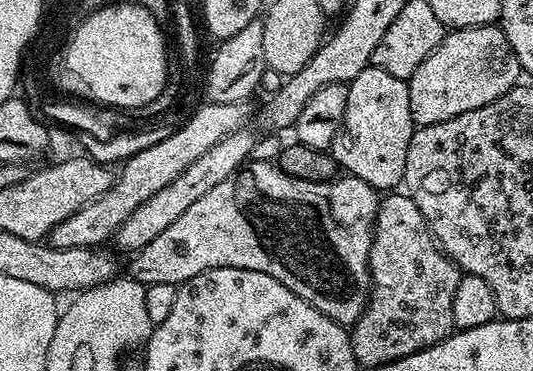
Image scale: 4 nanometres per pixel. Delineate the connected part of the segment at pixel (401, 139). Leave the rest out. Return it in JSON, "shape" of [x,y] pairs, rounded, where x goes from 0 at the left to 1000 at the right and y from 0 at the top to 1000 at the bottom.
{"shape":[[[689,181],[674,210],[657,221],[651,243],[651,296],[644,307],[640,348],[621,391],[625,423],[632,429],[634,456],[645,458],[653,472],[689,491],[709,512],[737,512],[754,493],[760,480],[764,447],[764,394],[771,394],[775,348],[779,342],[771,318],[771,264],[767,261],[765,224],[737,202],[726,199],[726,189],[711,189],[704,181]]]}

